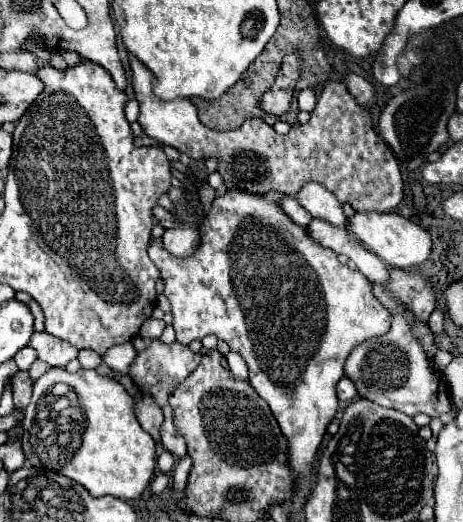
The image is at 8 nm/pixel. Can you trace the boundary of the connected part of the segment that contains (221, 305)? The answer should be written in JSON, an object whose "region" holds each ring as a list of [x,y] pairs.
{"region":[[[232,189],[228,193],[224,193],[222,197],[216,197],[214,203],[212,203],[212,209],[208,213],[208,219],[206,223],[202,225],[202,233],[200,233],[200,247],[198,251],[188,257],[188,259],[176,259],[176,257],[170,257],[162,243],[160,241],[154,241],[148,249],[150,253],[150,259],[154,261],[154,265],[160,269],[162,273],[162,279],[166,283],[164,287],[164,295],[168,297],[170,305],[172,305],[172,315],[174,315],[174,329],[176,329],[176,339],[184,345],[188,345],[192,339],[202,339],[206,335],[216,335],[220,337],[222,341],[226,341],[230,345],[232,351],[240,353],[242,359],[246,361],[248,369],[250,369],[250,385],[260,393],[260,397],[270,405],[280,429],[282,429],[282,435],[286,437],[288,441],[288,463],[290,463],[290,469],[296,477],[296,483],[302,479],[302,477],[310,477],[312,473],[312,465],[316,461],[316,453],[318,453],[318,447],[326,435],[326,427],[330,425],[330,421],[334,419],[336,411],[338,411],[338,397],[336,397],[336,383],[344,377],[344,363],[346,363],[346,357],[352,353],[354,345],[360,345],[360,341],[368,341],[372,337],[382,337],[384,333],[388,333],[390,329],[390,311],[384,309],[374,297],[372,297],[372,285],[370,281],[360,273],[360,271],[350,271],[346,265],[342,265],[338,259],[336,259],[336,253],[332,249],[324,249],[320,245],[316,245],[304,227],[292,223],[284,213],[282,209],[276,205],[276,203],[268,203],[264,197],[258,197],[258,195],[250,195],[250,193],[244,193],[244,191],[238,191],[238,189]]]}

